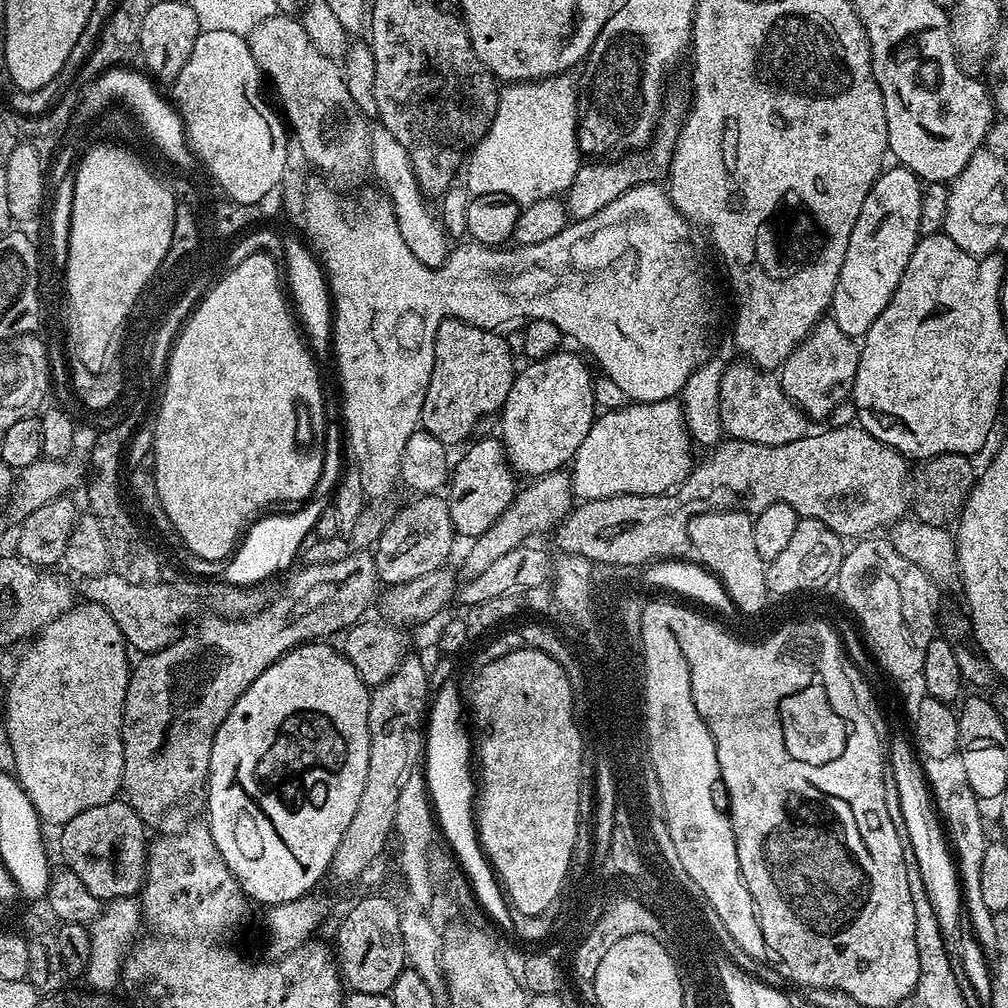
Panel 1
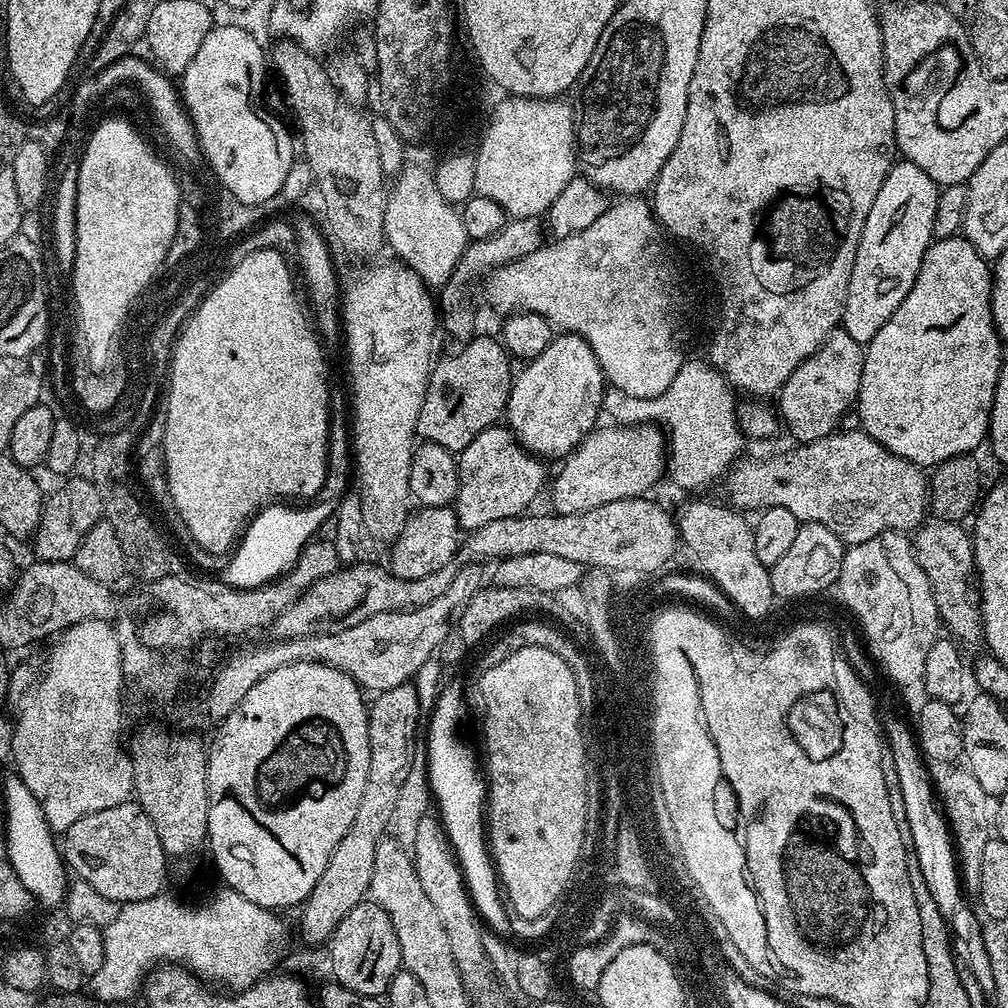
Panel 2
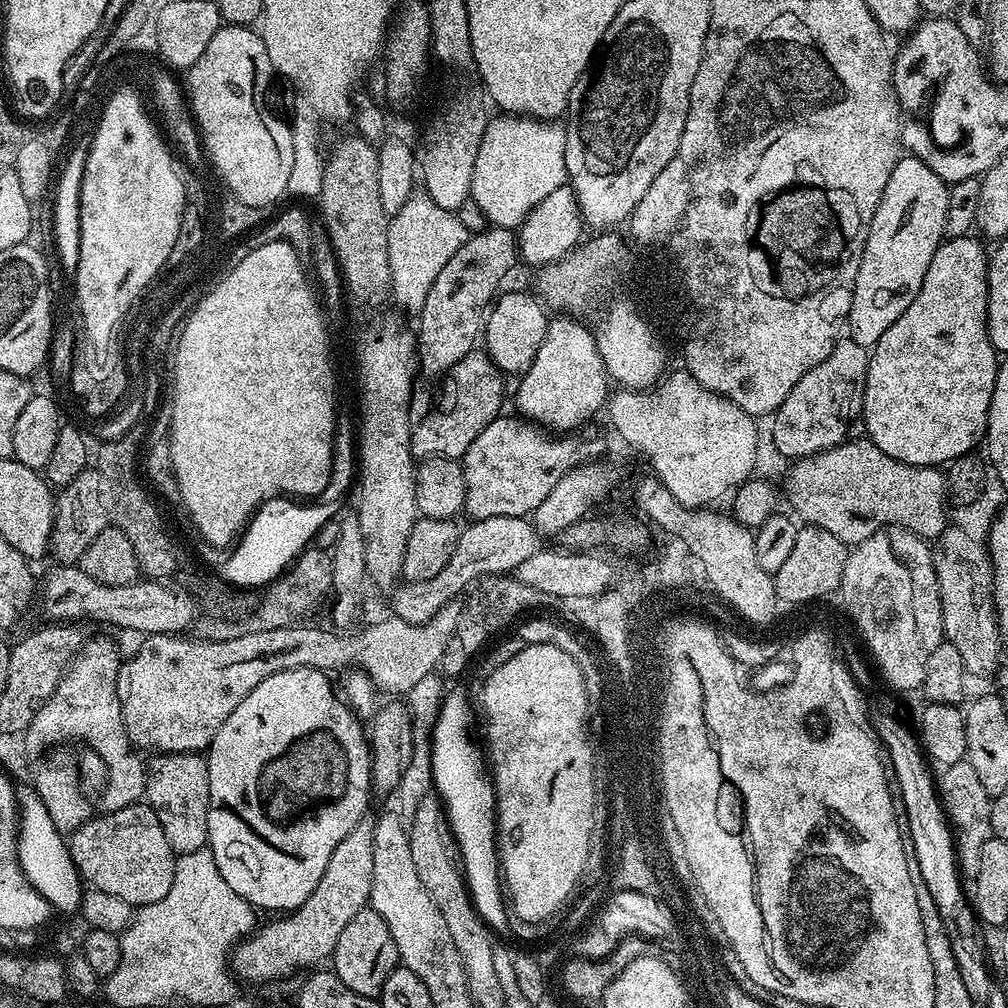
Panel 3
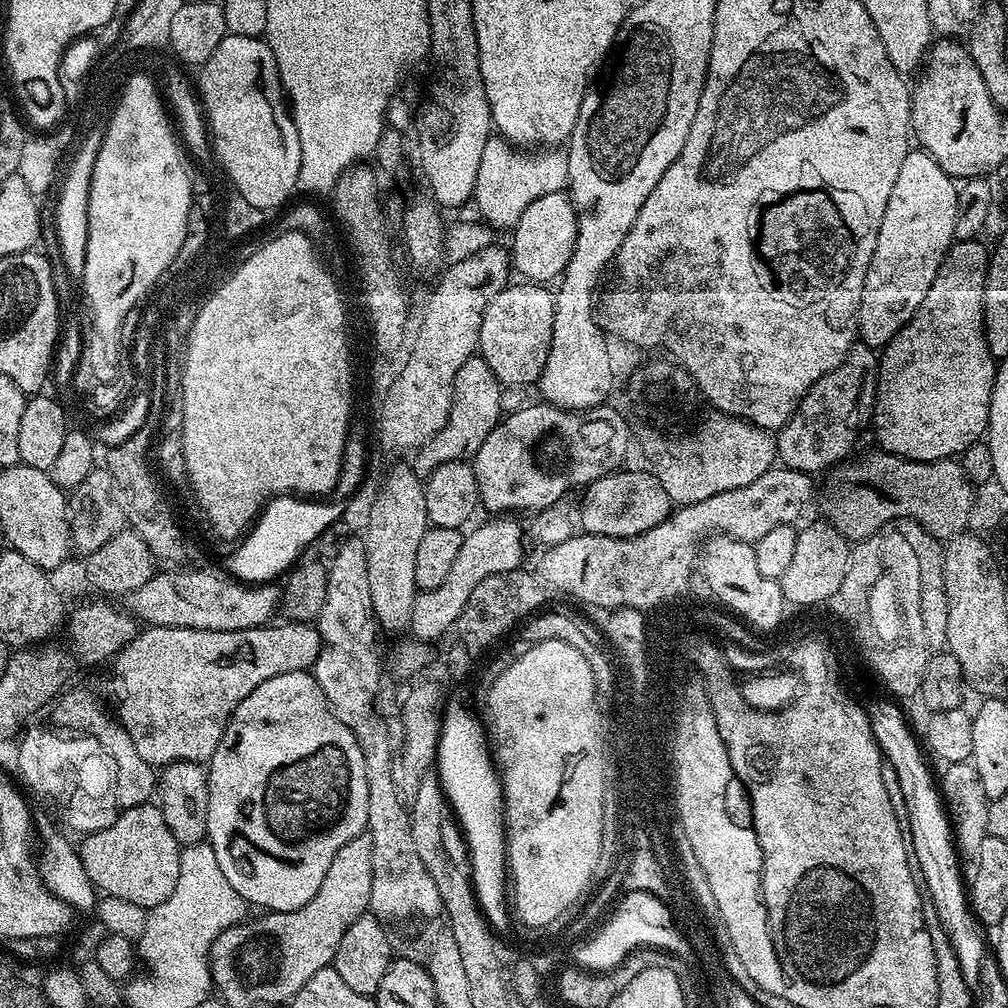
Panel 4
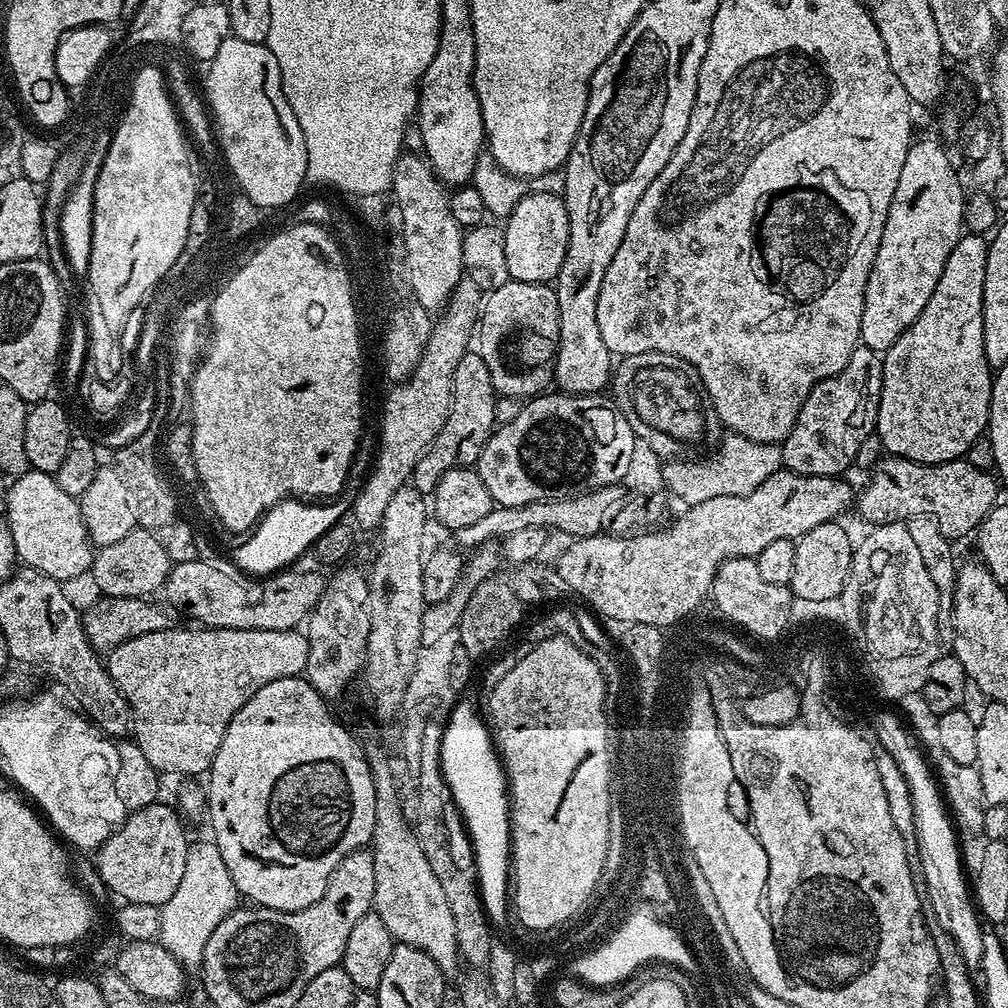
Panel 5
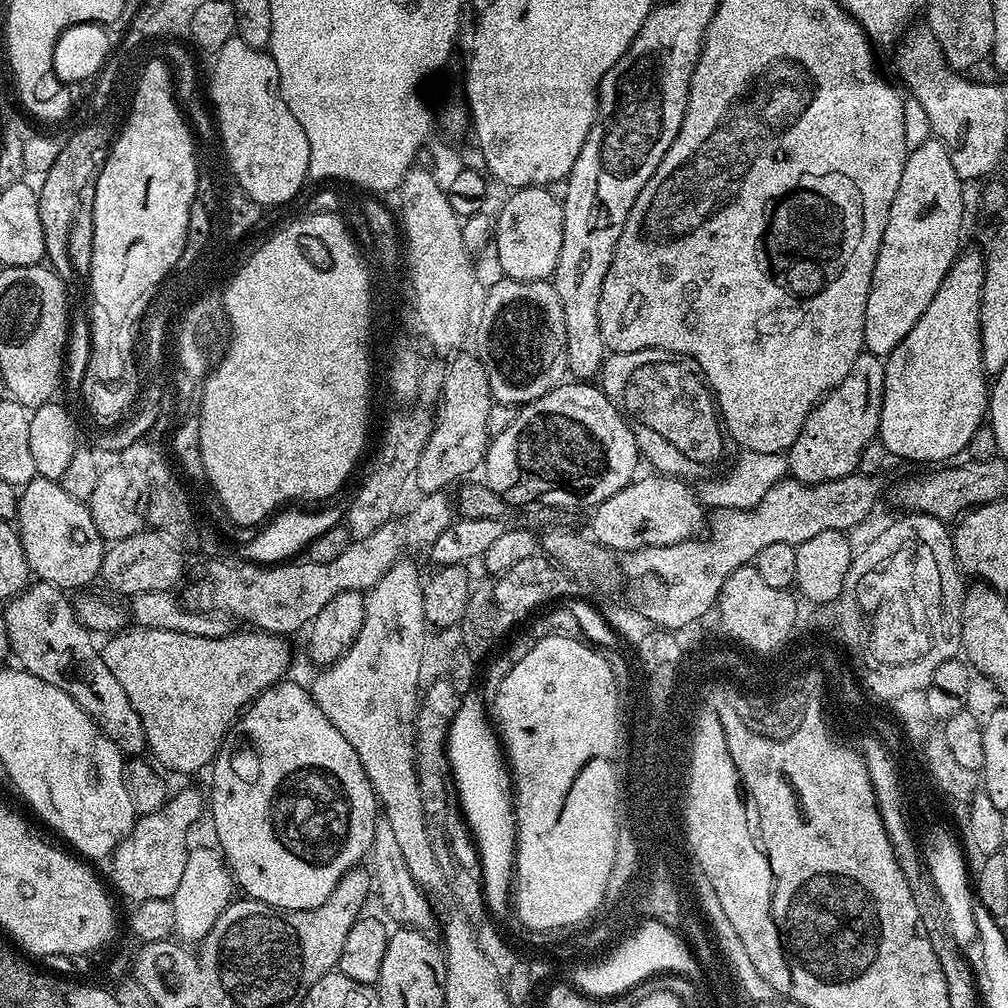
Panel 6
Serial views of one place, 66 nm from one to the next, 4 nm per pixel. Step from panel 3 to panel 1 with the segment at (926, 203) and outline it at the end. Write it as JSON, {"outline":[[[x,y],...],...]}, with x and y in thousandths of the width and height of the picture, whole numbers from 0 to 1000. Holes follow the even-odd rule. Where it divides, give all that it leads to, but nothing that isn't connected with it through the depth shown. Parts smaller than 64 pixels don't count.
{"outline":[[[878,166],[863,192],[859,192],[855,212],[851,212],[851,220],[847,220],[847,228],[843,232],[843,244],[839,244],[831,284],[827,284],[824,316],[828,317],[835,331],[846,335],[857,334],[863,323],[867,323],[867,315],[879,308],[883,296],[887,296],[891,282],[895,280],[903,252],[907,252],[907,244],[915,233],[915,181],[902,167],[888,166]]]}

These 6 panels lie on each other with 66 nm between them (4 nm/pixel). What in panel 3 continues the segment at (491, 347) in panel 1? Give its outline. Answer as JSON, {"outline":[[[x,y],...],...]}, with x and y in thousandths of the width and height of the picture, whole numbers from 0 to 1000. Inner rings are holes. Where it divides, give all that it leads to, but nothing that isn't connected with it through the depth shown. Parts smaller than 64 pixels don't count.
{"outline":[[[470,347],[462,355],[455,357],[445,369],[439,374],[440,394],[437,397],[437,409],[425,413],[421,418],[414,420],[409,426],[409,450],[413,454],[426,453],[449,453],[459,454],[466,446],[470,435],[486,423],[486,419],[497,412],[499,401],[502,401],[499,383],[500,373],[483,348]]]}

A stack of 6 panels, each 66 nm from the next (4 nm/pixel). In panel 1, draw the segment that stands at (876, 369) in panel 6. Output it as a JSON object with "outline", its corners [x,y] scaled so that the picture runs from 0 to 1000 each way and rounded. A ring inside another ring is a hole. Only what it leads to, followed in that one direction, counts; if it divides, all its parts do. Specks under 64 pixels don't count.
{"outline":[[[815,316],[774,362],[774,386],[797,407],[803,418],[820,418],[827,405],[844,394],[847,371],[851,371],[852,354],[853,341],[846,334],[835,331],[828,317]]]}

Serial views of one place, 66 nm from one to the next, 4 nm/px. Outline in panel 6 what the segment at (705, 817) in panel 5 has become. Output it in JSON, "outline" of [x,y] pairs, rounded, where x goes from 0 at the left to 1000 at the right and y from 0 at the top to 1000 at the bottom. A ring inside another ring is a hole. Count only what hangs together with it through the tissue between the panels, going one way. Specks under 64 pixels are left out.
{"outline":[[[710,708],[696,712],[690,725],[690,755],[687,757],[687,794],[683,794],[683,821],[687,838],[699,865],[710,877],[719,904],[726,910],[733,926],[732,932],[744,949],[744,954],[764,974],[767,985],[787,993],[795,991],[795,983],[788,978],[782,947],[774,934],[772,919],[766,913],[766,864],[762,848],[742,822],[744,808],[738,804],[734,792],[734,778],[730,761],[720,740],[720,728]]]}

